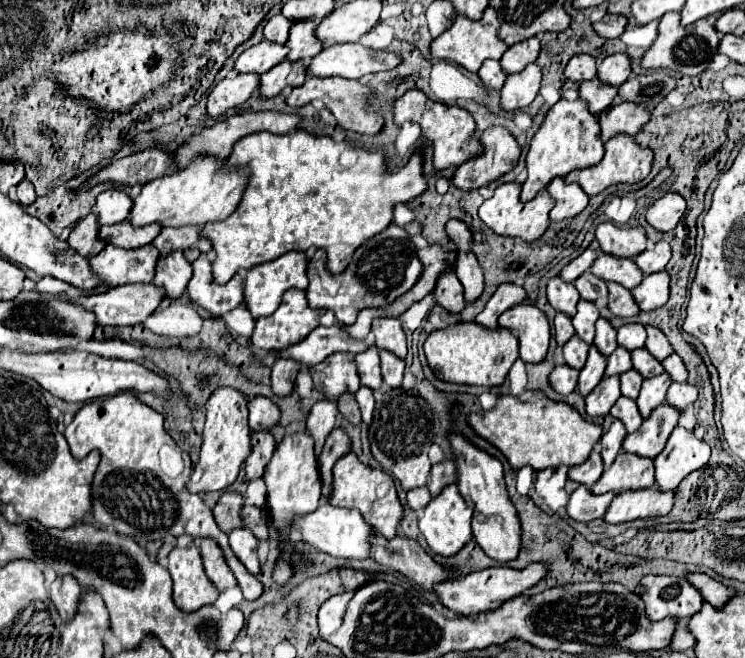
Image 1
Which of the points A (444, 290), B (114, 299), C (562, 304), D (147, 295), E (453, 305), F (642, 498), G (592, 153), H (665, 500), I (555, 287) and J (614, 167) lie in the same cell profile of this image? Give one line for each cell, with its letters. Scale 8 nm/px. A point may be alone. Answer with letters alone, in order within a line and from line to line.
A E
B D
C I
F H
G
J

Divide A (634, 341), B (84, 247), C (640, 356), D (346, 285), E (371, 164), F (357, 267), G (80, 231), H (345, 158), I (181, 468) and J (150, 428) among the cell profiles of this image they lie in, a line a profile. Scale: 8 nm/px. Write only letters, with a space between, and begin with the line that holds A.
A
B G
C
D F
E H
I J

